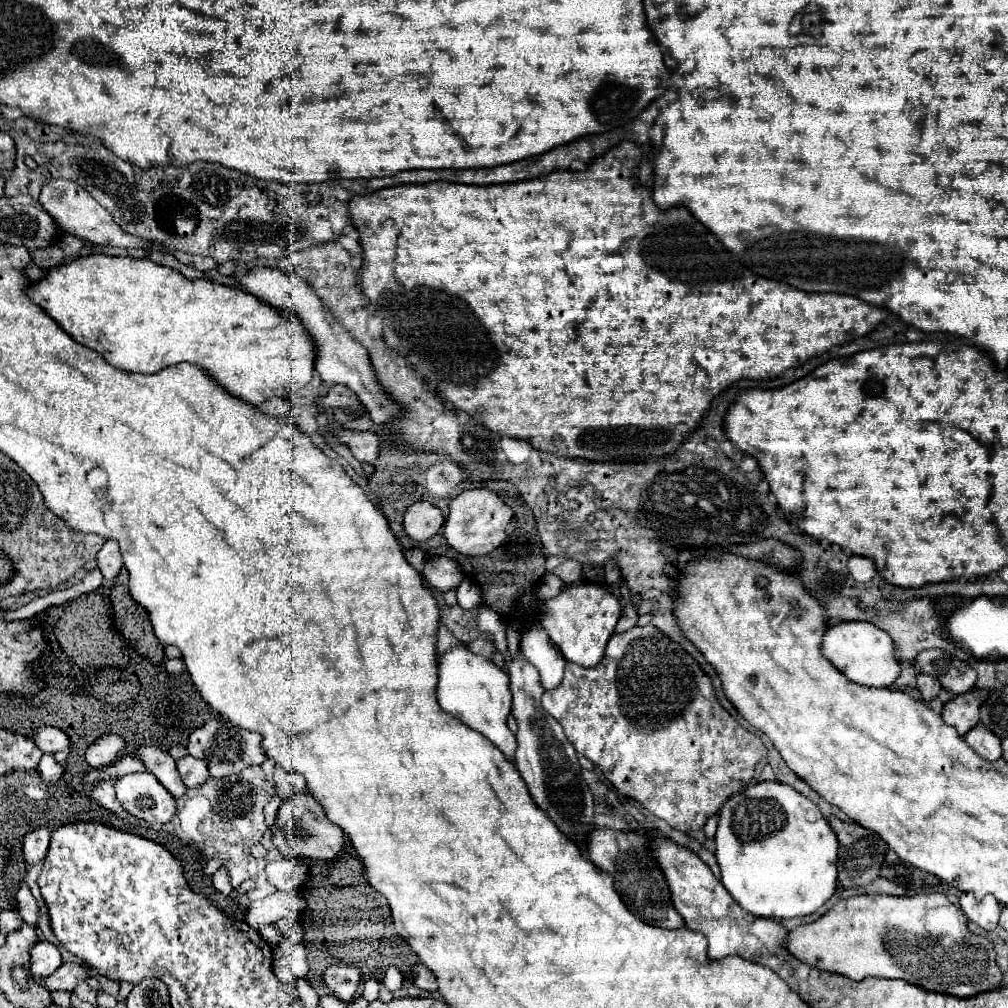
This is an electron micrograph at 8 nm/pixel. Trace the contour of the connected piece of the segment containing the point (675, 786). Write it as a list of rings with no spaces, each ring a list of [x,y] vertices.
[[[647,625],[647,627],[633,627],[625,633],[615,633],[609,643],[607,643],[607,649],[605,649],[605,655],[603,655],[603,661],[599,663],[599,667],[579,667],[575,663],[567,663],[565,667],[565,677],[561,681],[559,687],[551,689],[551,691],[545,691],[543,693],[543,699],[541,699],[541,705],[543,709],[553,715],[561,727],[565,729],[565,735],[567,739],[573,743],[575,751],[583,757],[587,757],[589,761],[593,761],[605,775],[605,779],[609,779],[615,789],[625,795],[625,797],[631,797],[635,801],[639,801],[647,811],[651,811],[653,815],[657,815],[659,819],[667,821],[673,829],[679,829],[679,831],[699,831],[705,827],[705,821],[715,815],[721,805],[737,791],[741,791],[753,777],[755,773],[755,767],[761,759],[767,757],[767,747],[763,745],[763,741],[745,731],[735,717],[731,717],[721,705],[719,701],[715,699],[715,691],[713,691],[713,685],[711,685],[711,679],[701,671],[701,667],[697,665],[697,661],[685,653],[675,641],[671,641],[667,635],[663,635],[659,629],[655,629],[653,625]]]

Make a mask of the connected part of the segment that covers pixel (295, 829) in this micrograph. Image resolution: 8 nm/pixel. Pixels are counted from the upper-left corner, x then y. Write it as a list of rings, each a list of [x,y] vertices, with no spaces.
[[[307,791],[291,795],[277,811],[275,825],[271,827],[273,845],[289,859],[311,859],[311,861],[331,861],[345,845],[345,833],[339,825],[331,823],[315,801],[315,797]]]

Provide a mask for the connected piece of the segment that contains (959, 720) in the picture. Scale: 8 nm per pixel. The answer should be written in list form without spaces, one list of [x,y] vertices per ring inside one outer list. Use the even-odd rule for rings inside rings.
[[[973,689],[965,695],[955,697],[943,707],[941,717],[945,717],[945,723],[957,727],[959,735],[965,735],[971,727],[979,723],[979,707],[987,701],[989,691],[985,689]]]

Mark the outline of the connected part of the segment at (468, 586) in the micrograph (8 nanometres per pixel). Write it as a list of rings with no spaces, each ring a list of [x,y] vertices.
[[[465,579],[459,589],[457,589],[457,599],[459,599],[459,607],[461,609],[473,609],[481,603],[481,591],[479,585],[471,579]]]

